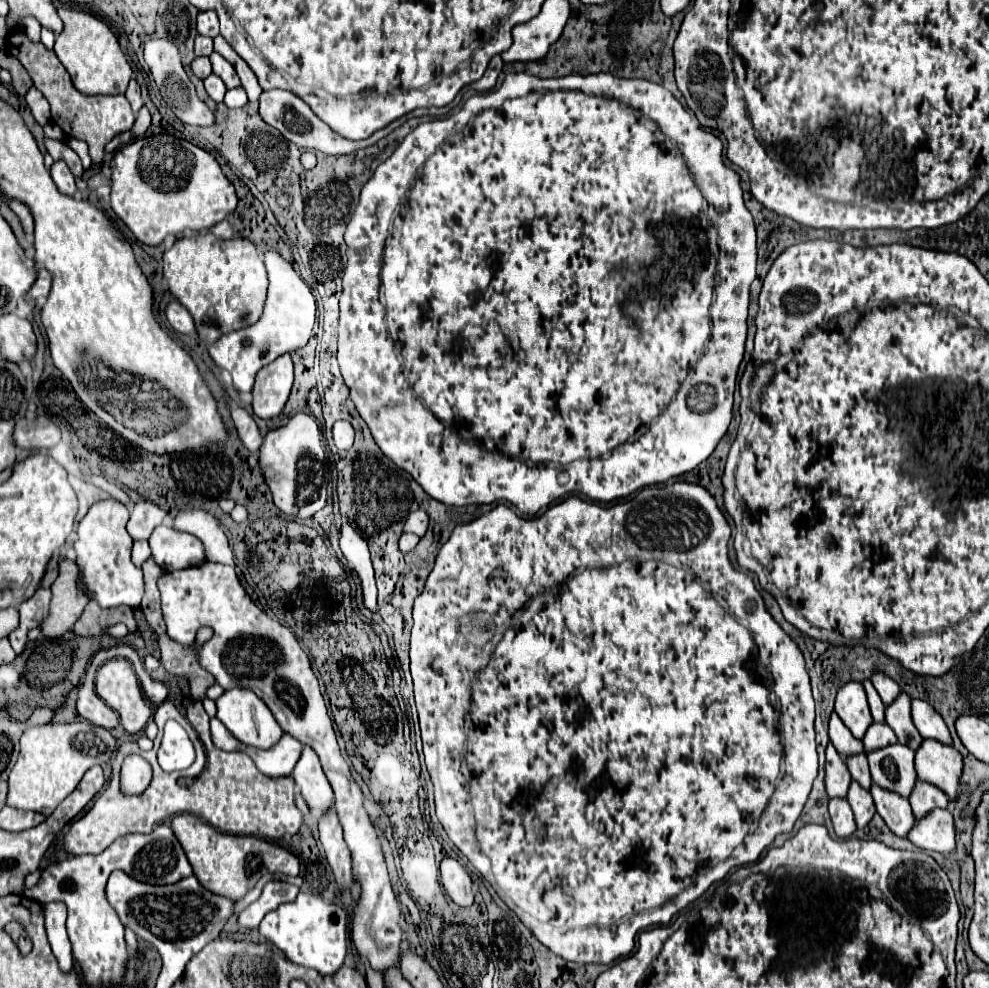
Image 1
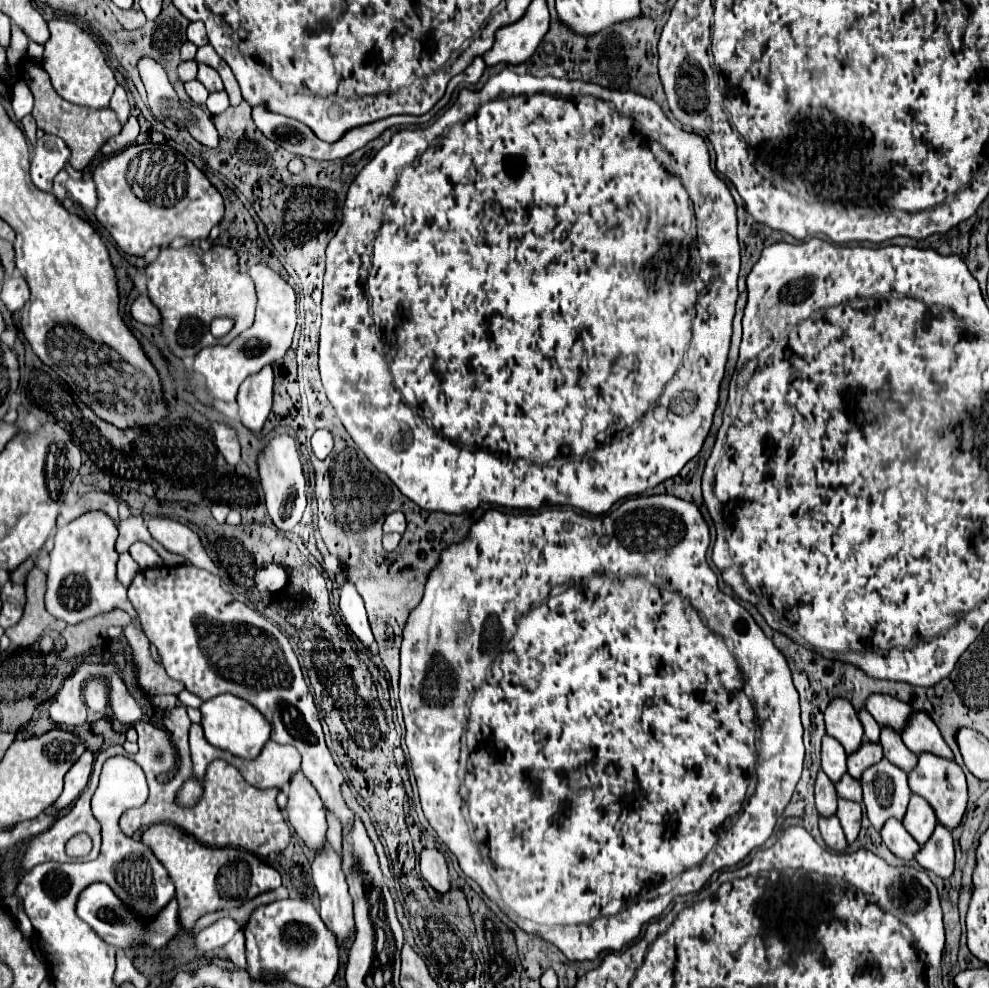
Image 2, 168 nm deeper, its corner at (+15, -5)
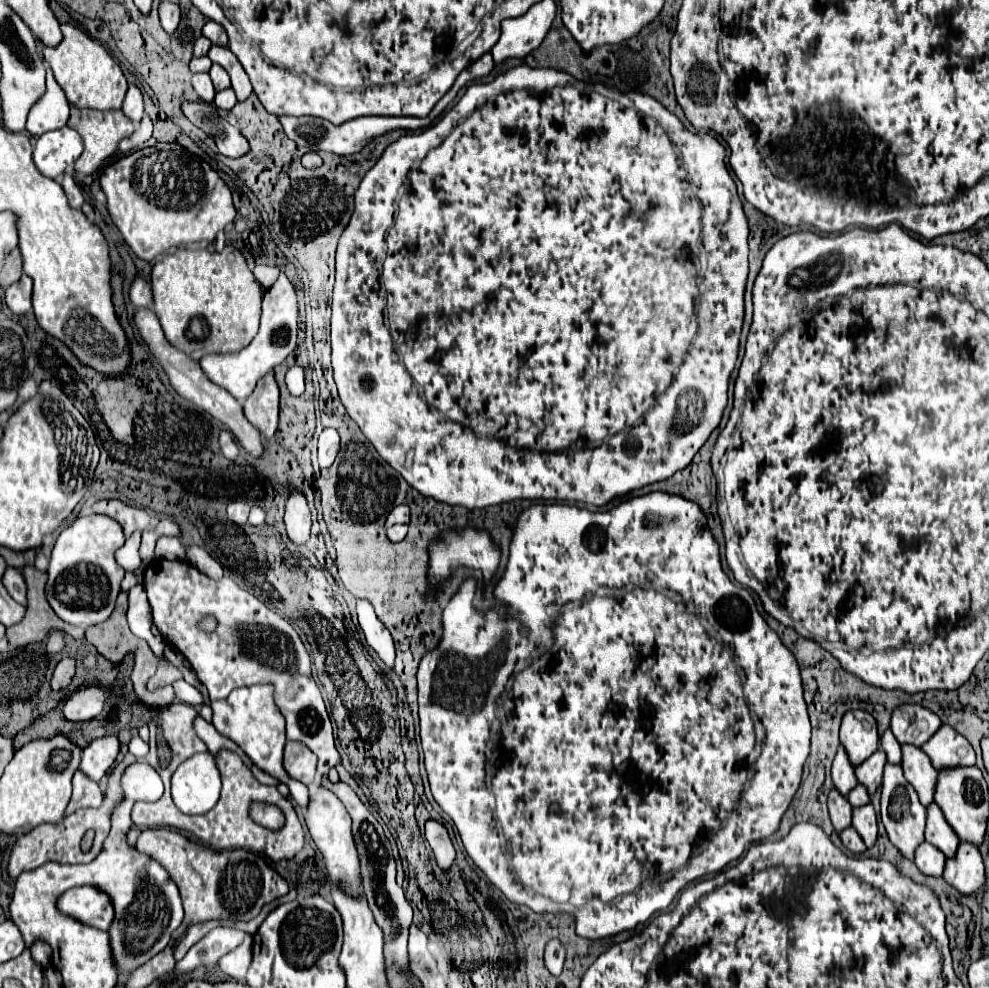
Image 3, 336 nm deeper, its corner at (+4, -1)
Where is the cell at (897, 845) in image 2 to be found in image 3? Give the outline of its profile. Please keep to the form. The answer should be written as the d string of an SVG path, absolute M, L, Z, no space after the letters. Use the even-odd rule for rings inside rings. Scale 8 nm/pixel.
M920 844L920 848L916 848L916 856L914 856L914 864L930 876L942 876L944 870L944 860L946 856L938 850L932 848L932 844Z

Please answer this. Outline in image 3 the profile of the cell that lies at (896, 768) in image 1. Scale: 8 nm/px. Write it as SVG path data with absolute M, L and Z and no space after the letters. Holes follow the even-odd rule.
M886 764L884 768L884 778L882 778L882 824L886 826L890 842L906 856L912 860L914 850L918 844L924 842L924 824L926 824L926 808L920 804L916 790L908 780L904 780L904 772L900 764Z

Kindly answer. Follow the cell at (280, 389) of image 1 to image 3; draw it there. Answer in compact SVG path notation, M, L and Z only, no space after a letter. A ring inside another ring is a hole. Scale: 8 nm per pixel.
M268 372L260 384L256 384L254 392L244 402L244 414L254 424L260 434L270 440L278 426L278 404L280 404L280 390L274 378L274 372Z

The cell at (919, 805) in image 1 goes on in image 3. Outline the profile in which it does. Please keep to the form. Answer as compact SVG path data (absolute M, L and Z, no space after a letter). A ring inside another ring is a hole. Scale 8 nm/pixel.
M936 802L928 804L928 822L926 822L926 842L936 846L944 856L952 858L958 848L958 836L952 832L952 826L946 824L944 814L940 808L936 808Z

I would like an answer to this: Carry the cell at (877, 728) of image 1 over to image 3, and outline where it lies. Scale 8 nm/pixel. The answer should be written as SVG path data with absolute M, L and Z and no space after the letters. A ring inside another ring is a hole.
M878 748L868 760L864 760L864 764L856 766L856 778L860 784L864 784L868 788L870 794L874 794L882 782L884 764L886 764L886 752L882 748Z

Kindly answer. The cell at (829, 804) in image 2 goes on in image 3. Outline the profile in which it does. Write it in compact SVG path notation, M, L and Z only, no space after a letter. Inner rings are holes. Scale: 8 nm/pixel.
M832 788L828 794L828 810L830 810L830 818L832 818L836 832L842 832L844 828L850 826L852 806L848 804L848 800L840 792L836 792L836 788Z

